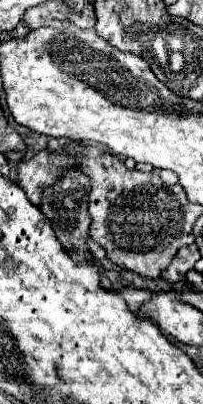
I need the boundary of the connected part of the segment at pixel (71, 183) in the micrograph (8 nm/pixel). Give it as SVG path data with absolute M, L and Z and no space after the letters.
M68 171L62 181L58 181L54 187L50 187L42 195L40 211L50 219L58 241L62 247L76 259L76 261L92 261L92 253L88 251L86 239L90 237L90 221L88 221L88 191L90 191L90 179L82 175L80 171Z

